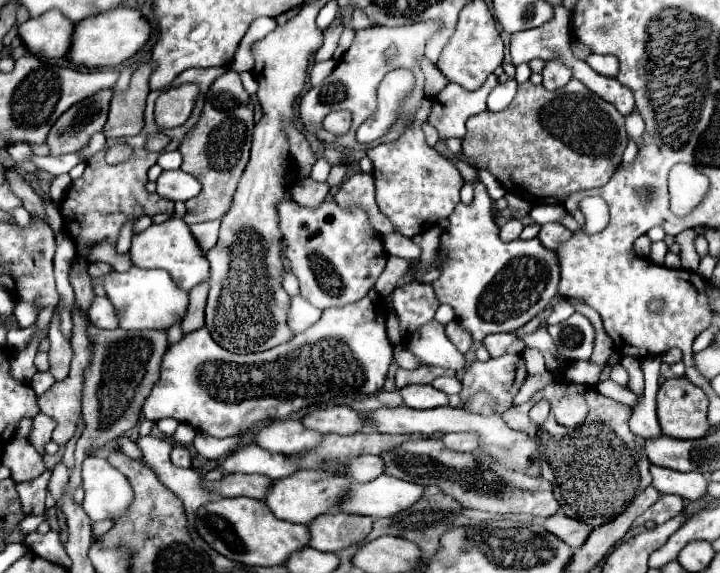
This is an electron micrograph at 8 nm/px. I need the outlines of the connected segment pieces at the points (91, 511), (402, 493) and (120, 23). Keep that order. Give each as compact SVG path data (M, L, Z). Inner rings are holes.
M88 456L82 464L82 478L82 488L86 492L82 508L92 520L116 520L118 514L130 506L130 484L106 458Z
M378 476L372 482L350 484L350 496L342 500L340 510L350 514L364 514L374 518L394 516L412 508L422 496L424 486L414 482L404 482L392 476Z
M120 6L114 8L106 14L98 14L94 18L86 18L82 22L76 24L74 30L74 46L70 48L68 60L76 66L84 66L84 68L114 68L122 62L126 62L128 58L132 58L138 50L142 50L142 46L148 42L150 38L150 24L148 20L134 8L128 6Z

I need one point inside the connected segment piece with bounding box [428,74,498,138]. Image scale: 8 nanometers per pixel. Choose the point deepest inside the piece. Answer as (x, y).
(453, 106)

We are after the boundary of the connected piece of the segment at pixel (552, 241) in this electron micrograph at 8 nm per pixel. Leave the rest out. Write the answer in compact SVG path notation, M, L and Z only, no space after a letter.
M544 224L538 234L540 242L552 250L558 250L566 240L570 240L570 236L572 236L572 232L562 224Z

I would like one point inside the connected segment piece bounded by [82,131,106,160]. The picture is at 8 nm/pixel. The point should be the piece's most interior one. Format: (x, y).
(98, 141)

